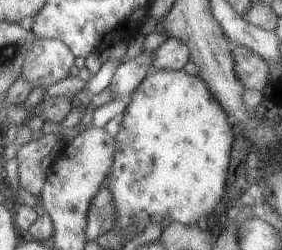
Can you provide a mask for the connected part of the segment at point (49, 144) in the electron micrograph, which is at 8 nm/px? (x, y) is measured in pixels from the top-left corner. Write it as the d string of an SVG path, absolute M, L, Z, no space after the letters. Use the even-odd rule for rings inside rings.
M45 134L36 136L30 142L23 144L16 155L20 187L34 196L40 195L47 174L41 167L41 161L48 154L64 144L60 134Z

